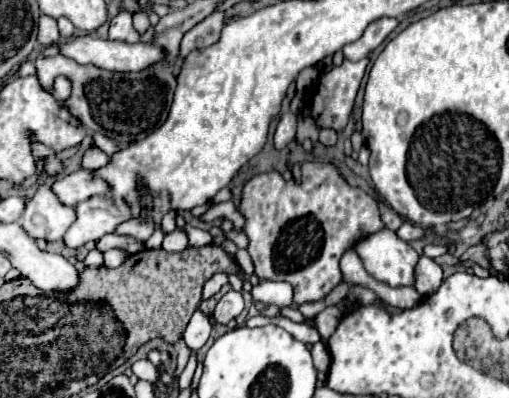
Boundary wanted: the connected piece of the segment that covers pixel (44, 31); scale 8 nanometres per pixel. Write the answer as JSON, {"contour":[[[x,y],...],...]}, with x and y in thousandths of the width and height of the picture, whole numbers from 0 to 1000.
{"contour":[[[79,43],[79,68],[75,68],[75,103],[94,118],[94,113],[106,113],[118,103],[118,88],[114,88],[114,68],[110,68],[110,53],[102,43]]]}

